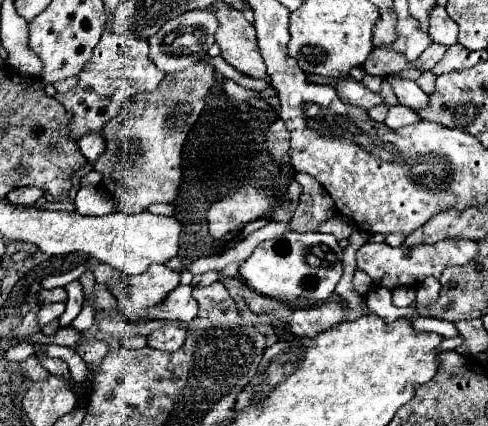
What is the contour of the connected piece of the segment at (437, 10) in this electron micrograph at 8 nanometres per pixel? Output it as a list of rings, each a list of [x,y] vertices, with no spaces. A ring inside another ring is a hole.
[[[435,6],[431,12],[431,24],[429,24],[431,40],[437,44],[443,44],[443,46],[453,46],[453,44],[457,44],[457,34],[459,34],[459,28],[449,18],[445,8]]]

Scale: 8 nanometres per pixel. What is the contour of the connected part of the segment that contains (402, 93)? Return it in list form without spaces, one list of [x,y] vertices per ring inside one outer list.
[[[393,80],[393,90],[399,98],[399,104],[417,110],[417,108],[425,108],[429,96],[413,82],[413,80]]]

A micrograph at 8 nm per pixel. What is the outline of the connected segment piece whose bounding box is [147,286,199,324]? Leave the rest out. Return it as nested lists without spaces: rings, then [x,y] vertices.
[[[177,286],[157,308],[147,312],[149,318],[167,318],[181,324],[189,324],[197,316],[197,302],[191,296],[191,286]]]

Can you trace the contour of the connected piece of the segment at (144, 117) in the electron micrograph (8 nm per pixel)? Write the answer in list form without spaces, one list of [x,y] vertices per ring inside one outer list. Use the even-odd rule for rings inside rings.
[[[201,62],[183,72],[167,74],[159,88],[147,96],[131,100],[117,116],[101,130],[105,152],[95,160],[93,170],[103,174],[101,188],[115,200],[119,212],[139,214],[157,202],[173,202],[181,184],[181,154],[189,128],[197,122],[205,96],[211,88],[215,72]],[[167,100],[169,102],[155,102]]]

